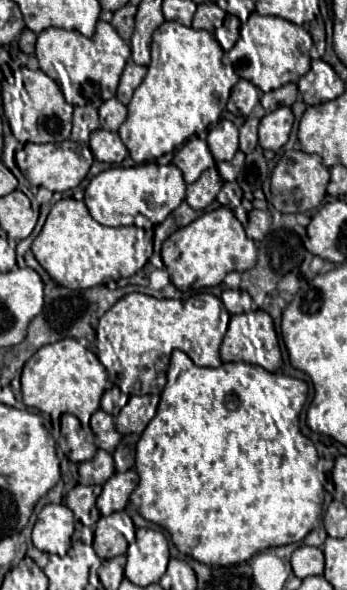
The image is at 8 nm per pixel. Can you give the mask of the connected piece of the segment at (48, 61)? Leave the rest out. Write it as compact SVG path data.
M99 22L97 24L97 32L93 38L85 38L83 34L79 34L77 30L61 30L61 28L47 28L43 30L39 36L37 36L37 60L39 60L39 66L41 70L53 78L59 88L63 92L64 98L69 104L75 104L75 106L85 106L85 104L91 104L95 108L99 108L101 102L109 100L115 96L115 90L119 86L119 78L121 78L121 72L131 56L131 48L129 44L117 34L117 30L109 24L109 22Z

